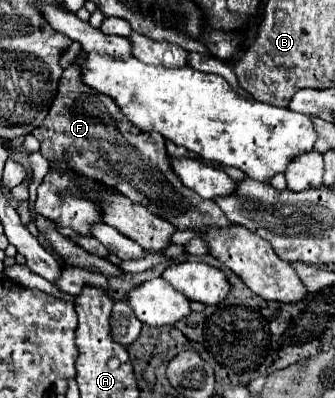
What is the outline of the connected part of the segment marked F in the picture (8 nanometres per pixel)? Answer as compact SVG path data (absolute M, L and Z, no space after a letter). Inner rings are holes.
M70 65L60 77L58 95L48 113L48 127L38 127L36 131L32 131L32 135L42 143L40 153L48 161L64 161L76 173L118 189L122 195L126 195L128 199L140 205L146 205L150 213L156 213L158 217L170 221L178 229L204 229L212 225L216 227L232 225L214 201L206 201L198 193L192 193L192 189L184 187L180 179L172 173L172 167L168 163L168 153L166 153L166 141L160 137L160 133L140 133L140 129L136 129L120 113L120 109L116 109L116 103L110 97L104 97L94 89L88 89L86 85L82 85L80 69L76 69L76 65Z

